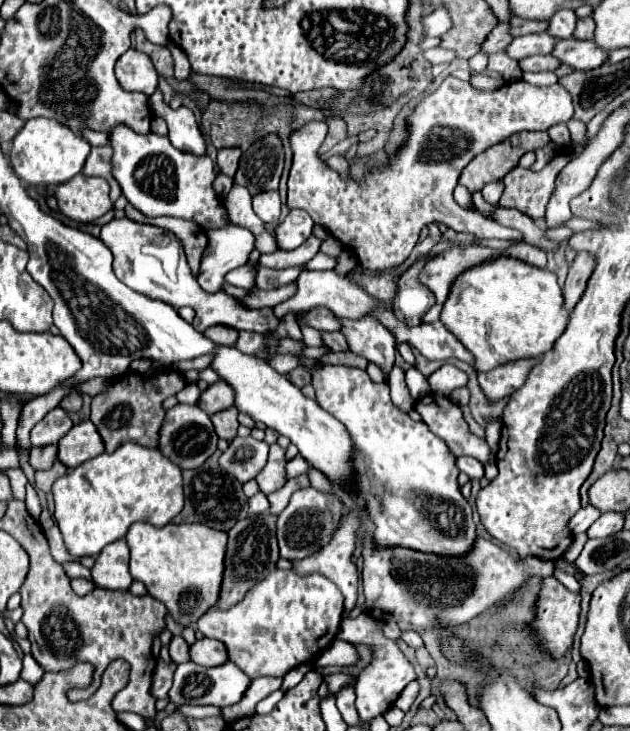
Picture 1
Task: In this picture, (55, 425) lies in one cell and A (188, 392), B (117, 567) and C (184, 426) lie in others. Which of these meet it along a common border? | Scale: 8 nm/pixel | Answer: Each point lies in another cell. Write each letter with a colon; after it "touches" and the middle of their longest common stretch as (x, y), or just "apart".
A: apart
B: apart
C: apart

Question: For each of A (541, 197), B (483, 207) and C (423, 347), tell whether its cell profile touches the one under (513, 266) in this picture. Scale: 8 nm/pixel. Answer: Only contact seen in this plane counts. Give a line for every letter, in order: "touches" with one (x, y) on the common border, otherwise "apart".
A: apart
B: apart
C: touches (458, 340)

